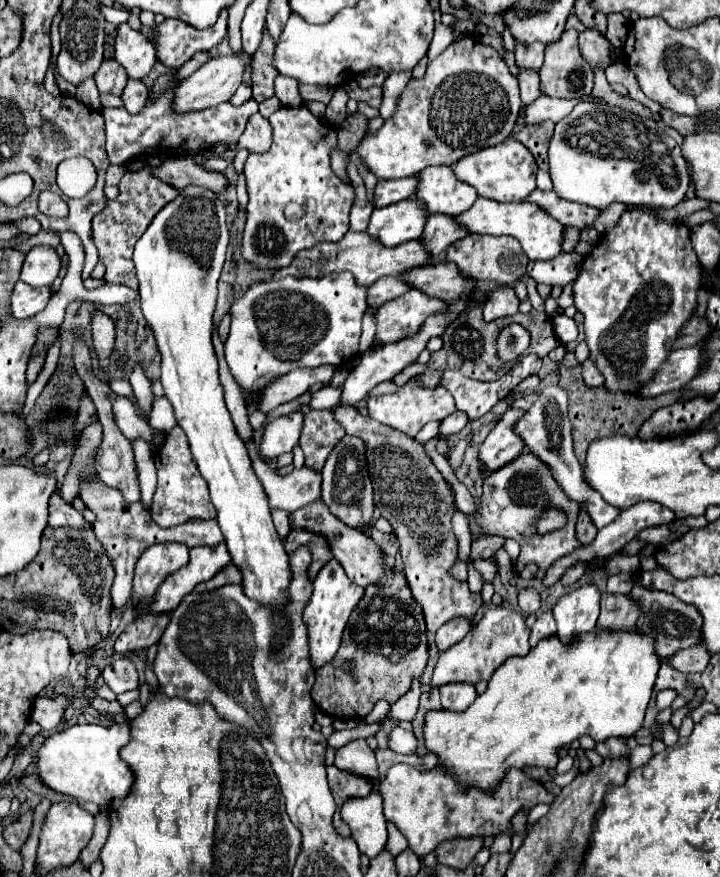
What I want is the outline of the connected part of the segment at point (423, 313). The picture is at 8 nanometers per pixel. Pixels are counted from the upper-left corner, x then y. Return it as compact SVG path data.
M408 290L404 296L376 308L374 340L386 344L408 338L420 330L420 326L432 312L440 312L442 308L442 300L430 298L420 290Z

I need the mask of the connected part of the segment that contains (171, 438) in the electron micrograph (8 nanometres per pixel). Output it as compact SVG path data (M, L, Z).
M180 426L172 428L164 436L164 442L154 452L154 460L156 460L156 470L158 470L158 488L156 488L154 502L152 502L152 520L160 528L180 526L188 520L216 518L216 508L212 506L212 500L208 494L208 484L196 468L196 462L188 448L188 438Z

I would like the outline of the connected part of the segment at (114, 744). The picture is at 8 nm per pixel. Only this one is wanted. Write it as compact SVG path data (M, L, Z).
M76 724L68 730L60 730L50 734L40 750L36 752L36 774L42 784L48 788L72 796L78 802L96 802L98 806L106 806L114 798L122 798L130 792L134 784L134 774L126 766L126 762L120 758L120 748L130 740L130 728L128 724L112 724L112 726L100 726L100 724Z

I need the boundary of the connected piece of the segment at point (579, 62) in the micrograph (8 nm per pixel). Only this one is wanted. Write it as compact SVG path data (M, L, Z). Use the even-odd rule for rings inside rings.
M564 30L558 42L546 46L544 66L540 68L540 84L542 84L542 94L552 96L552 98L590 96L592 84L594 84L594 72L592 68L588 68L586 60L578 52L578 32L576 30Z

